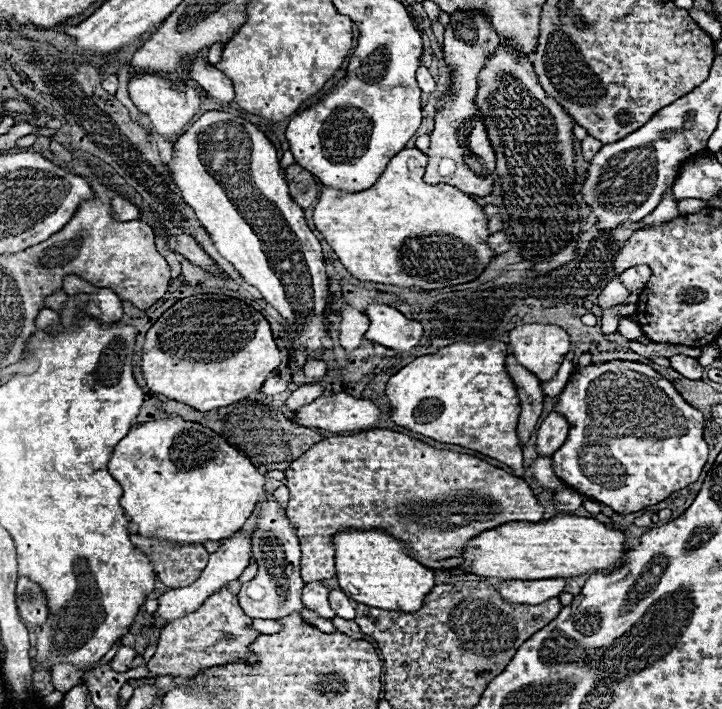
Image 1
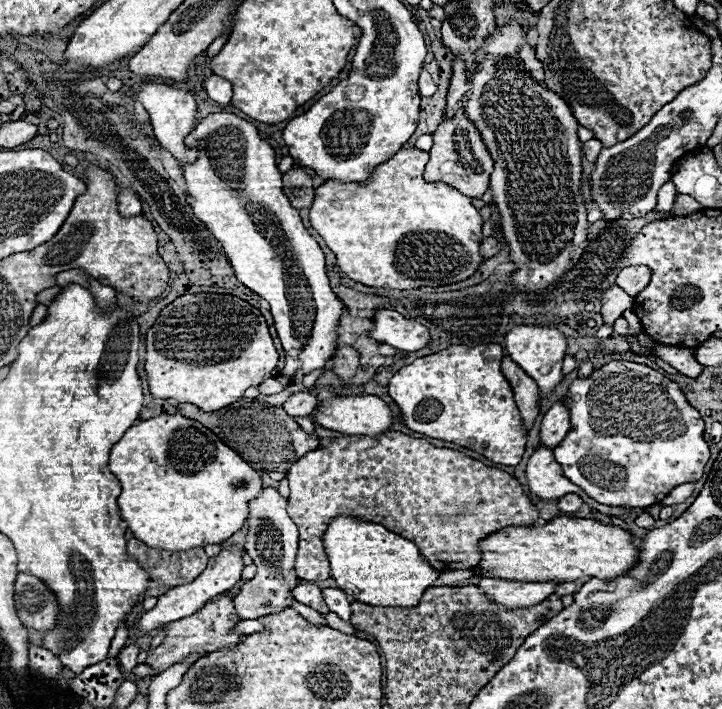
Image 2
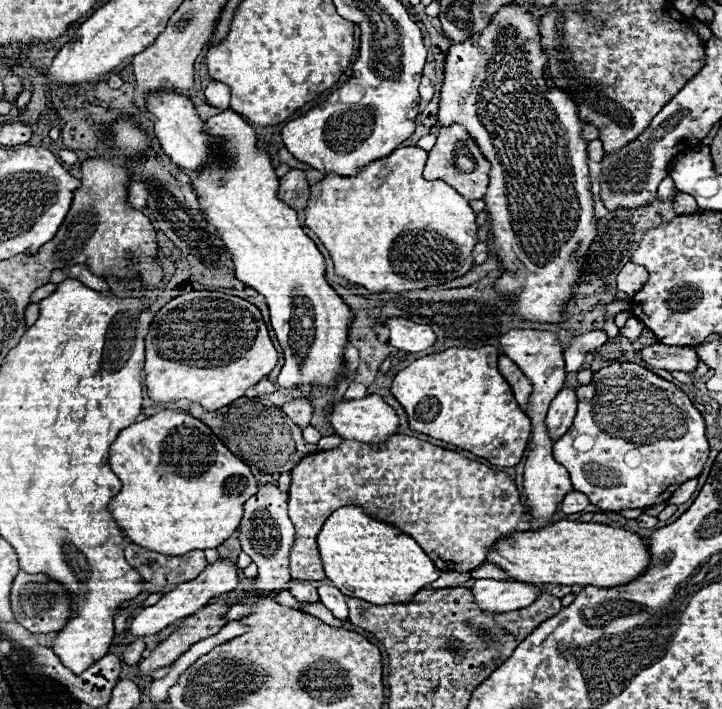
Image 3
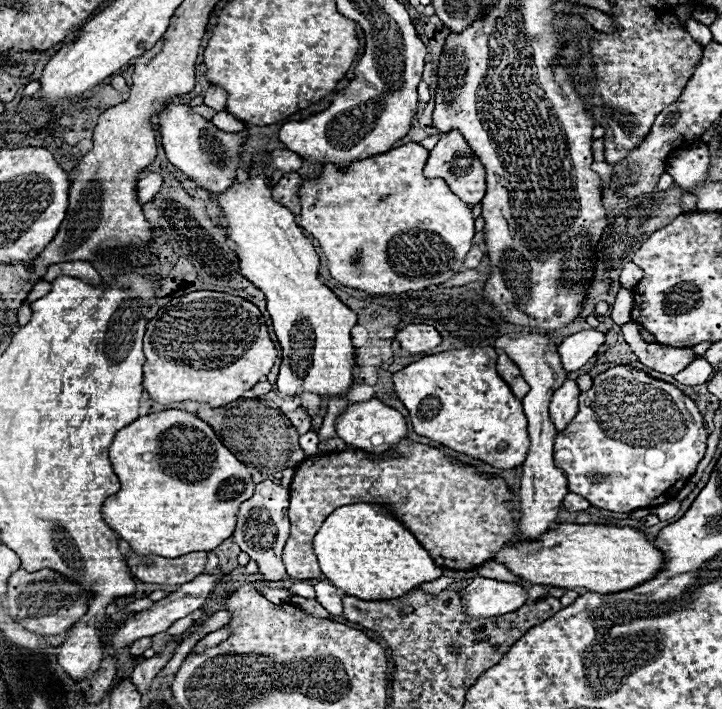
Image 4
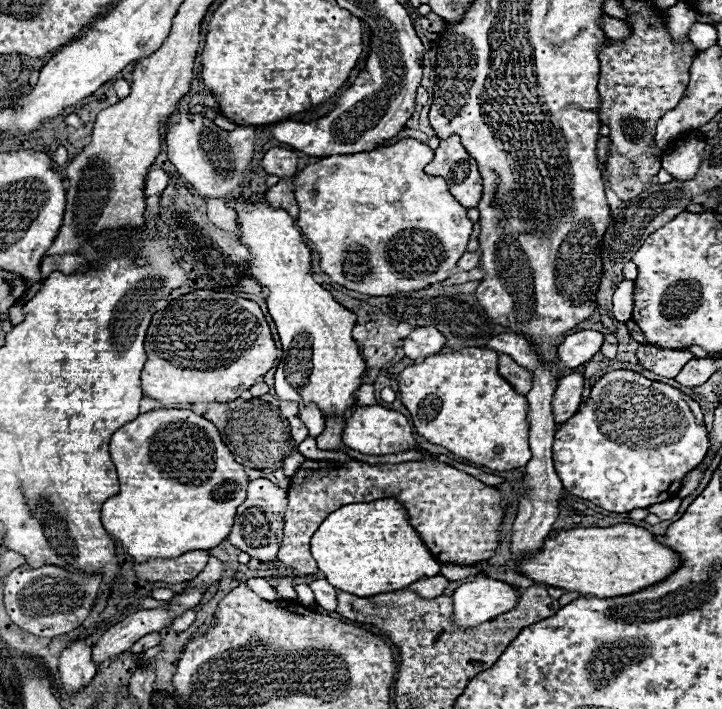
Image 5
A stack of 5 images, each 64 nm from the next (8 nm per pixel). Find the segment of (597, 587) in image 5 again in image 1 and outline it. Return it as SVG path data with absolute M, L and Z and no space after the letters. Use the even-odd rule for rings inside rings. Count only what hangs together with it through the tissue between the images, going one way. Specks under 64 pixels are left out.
M558 514L544 524L502 524L492 528L490 532L482 532L476 540L470 540L470 548L466 548L466 556L470 556L470 564L464 564L460 570L466 570L484 578L504 578L504 580L544 580L544 578L574 578L580 574L594 572L612 572L624 564L626 556L626 536L622 530L614 530L594 518L580 518Z

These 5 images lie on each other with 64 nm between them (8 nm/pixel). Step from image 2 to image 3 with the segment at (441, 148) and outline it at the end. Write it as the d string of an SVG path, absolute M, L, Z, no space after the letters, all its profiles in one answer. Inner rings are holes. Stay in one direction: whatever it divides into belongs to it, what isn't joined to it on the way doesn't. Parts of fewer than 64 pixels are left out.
M454 124L450 128L440 128L440 136L424 168L424 178L426 180L440 178L446 184L450 184L466 200L482 200L488 186L488 170L490 166L486 164L480 148L474 144L474 140L470 140L468 132L460 124Z

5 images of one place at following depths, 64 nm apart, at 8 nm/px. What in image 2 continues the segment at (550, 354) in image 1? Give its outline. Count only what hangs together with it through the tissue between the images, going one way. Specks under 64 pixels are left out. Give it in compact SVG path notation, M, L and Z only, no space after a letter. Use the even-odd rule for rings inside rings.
M516 326L504 336L506 354L530 376L538 382L540 390L540 406L550 398L554 388L562 382L562 358L566 356L566 338L548 326Z

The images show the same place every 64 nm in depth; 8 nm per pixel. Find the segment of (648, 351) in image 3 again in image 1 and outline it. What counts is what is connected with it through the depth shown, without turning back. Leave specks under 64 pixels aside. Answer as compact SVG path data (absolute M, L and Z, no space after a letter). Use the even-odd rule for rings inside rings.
M684 354L670 356L670 364L676 372L680 372L682 376L686 376L690 380L700 380L702 374L704 374L704 368L698 364L698 360L690 358L690 356L684 356Z

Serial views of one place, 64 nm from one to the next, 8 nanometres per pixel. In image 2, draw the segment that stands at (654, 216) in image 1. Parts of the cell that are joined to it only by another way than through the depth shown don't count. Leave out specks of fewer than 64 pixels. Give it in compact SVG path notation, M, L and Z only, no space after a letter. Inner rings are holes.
M668 180L666 184L662 184L658 192L658 212L672 212L674 198L676 198L676 190L674 190L674 184Z

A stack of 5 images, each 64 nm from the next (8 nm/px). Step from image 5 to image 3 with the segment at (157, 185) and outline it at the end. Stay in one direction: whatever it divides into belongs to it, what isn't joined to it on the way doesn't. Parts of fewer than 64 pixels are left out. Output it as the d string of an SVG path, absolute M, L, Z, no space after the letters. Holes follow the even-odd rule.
M132 182L130 184L130 194L128 194L128 202L132 208L144 208L146 200L150 194L150 186L146 182Z

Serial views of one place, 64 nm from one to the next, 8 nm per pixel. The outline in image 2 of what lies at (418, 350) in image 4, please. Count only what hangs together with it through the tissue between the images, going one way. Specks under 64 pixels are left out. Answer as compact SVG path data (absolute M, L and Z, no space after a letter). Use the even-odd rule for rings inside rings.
M378 310L374 314L374 328L370 338L390 344L402 352L422 350L430 340L430 330L416 320L406 320L402 314L392 310Z

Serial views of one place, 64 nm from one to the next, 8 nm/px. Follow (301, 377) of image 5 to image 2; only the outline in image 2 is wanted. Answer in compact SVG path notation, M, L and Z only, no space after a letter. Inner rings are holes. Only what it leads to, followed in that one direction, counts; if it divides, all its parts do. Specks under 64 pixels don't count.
M230 112L208 114L198 124L198 128L194 128L190 140L186 142L194 144L196 140L202 140L202 144L198 146L202 148L202 152L198 152L198 164L182 166L186 190L190 196L196 198L196 202L192 204L194 214L206 224L206 228L224 248L236 272L236 278L270 304L274 326L286 352L286 366L280 376L290 382L298 374L306 376L314 370L326 370L338 346L338 322L344 304L336 298L328 284L324 252L304 228L298 210L282 194L282 174L276 168L276 154L272 146L260 138L258 130L250 122Z

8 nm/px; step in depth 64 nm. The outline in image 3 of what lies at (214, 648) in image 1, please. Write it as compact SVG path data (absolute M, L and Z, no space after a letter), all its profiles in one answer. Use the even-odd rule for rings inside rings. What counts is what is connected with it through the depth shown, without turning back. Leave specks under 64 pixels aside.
M216 602L216 604L204 606L194 616L186 618L170 638L166 638L156 650L152 650L148 658L144 658L138 664L138 676L150 676L154 670L172 664L194 642L216 634L226 624L222 620L222 614L226 610L228 610L226 602Z

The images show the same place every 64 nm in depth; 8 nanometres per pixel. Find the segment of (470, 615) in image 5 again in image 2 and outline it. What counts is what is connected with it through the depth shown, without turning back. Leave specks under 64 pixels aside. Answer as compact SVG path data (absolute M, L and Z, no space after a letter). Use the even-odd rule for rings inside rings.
M482 576L478 588L484 592L486 598L504 606L504 608L528 608L534 606L546 596L554 594L554 582L514 582L502 578L486 578Z

